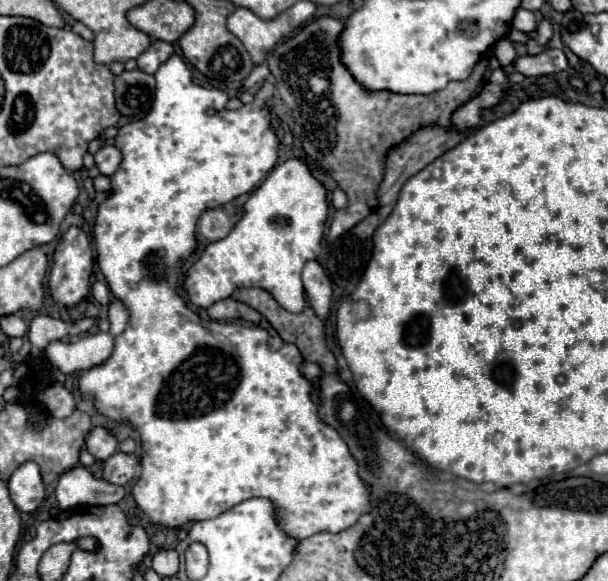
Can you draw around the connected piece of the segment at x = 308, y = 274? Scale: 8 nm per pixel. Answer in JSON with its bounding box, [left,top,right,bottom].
[302,261,333,322]

